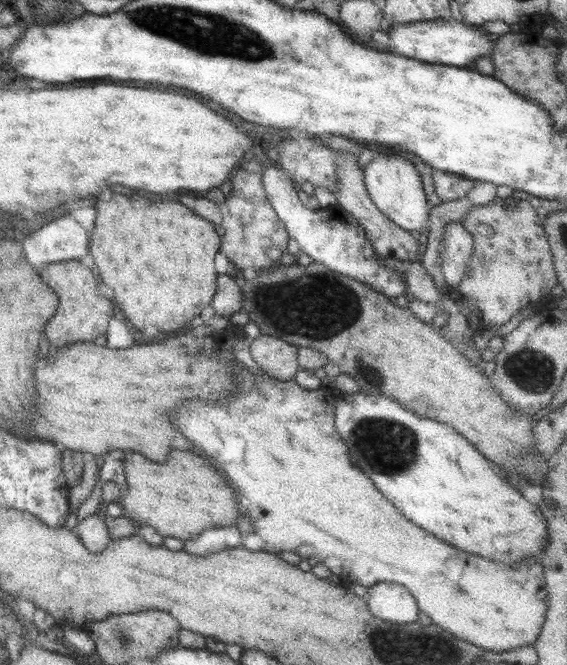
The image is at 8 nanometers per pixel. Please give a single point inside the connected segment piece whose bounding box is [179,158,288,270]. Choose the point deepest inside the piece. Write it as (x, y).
(254, 237)

